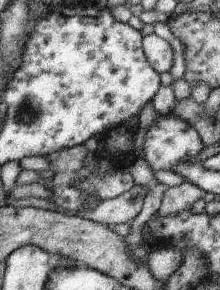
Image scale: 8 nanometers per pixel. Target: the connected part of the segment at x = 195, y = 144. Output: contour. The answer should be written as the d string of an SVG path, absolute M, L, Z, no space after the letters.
M157 115L153 123L144 132L140 146L142 160L152 172L172 170L176 162L188 161L204 149L198 132L179 115Z

